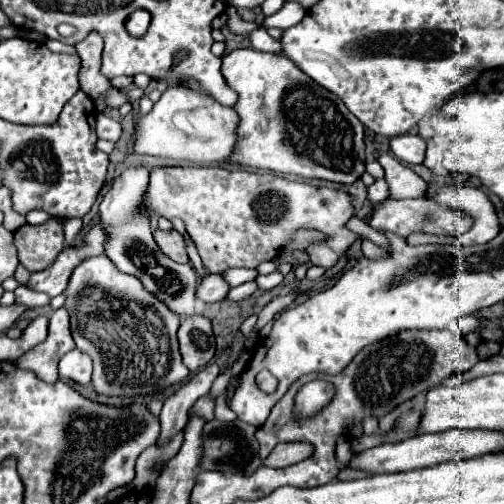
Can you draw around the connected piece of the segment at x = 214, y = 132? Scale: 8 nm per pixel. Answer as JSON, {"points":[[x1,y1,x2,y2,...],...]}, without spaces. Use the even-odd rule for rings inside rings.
{"points":[[172,87,136,125,132,151,138,155,154,155,176,161,222,165,228,163,228,157,232,155,236,125,238,115,232,107,224,107,218,101,186,87]]}

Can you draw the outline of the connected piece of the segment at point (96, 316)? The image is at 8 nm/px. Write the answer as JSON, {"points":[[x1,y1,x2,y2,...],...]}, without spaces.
{"points":[[106,255,82,261,70,277,66,295,68,299,64,307,72,317,72,335,76,347,90,355,94,363,92,387,98,395,156,395,188,379,190,371,182,363,176,339,180,327,178,315,148,293,136,277,114,269]]}

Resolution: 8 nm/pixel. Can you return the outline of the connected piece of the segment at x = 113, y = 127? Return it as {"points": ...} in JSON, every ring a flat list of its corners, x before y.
{"points":[[100,113,96,119,96,135,98,139,108,139,108,141,118,141,120,137,120,125,108,117,106,113]]}

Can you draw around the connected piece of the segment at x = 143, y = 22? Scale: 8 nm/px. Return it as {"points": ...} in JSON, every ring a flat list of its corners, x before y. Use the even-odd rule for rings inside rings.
{"points":[[134,11,128,19,128,31,132,35,142,35,148,29,150,23,150,15,146,11]]}

